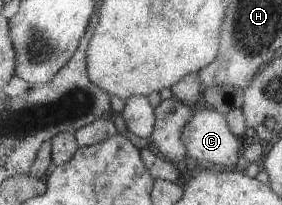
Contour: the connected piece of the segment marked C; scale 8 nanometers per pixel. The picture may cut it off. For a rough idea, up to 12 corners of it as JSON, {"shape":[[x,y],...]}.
{"shape":[[196,111],[182,134],[188,156],[231,167],[244,157],[227,115]]}

